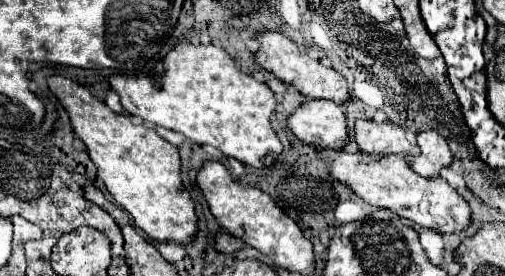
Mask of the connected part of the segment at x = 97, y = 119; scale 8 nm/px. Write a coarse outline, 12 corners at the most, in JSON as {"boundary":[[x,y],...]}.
{"boundary":[[47,79],[99,179],[157,241],[191,243],[179,151],[83,85]]}

